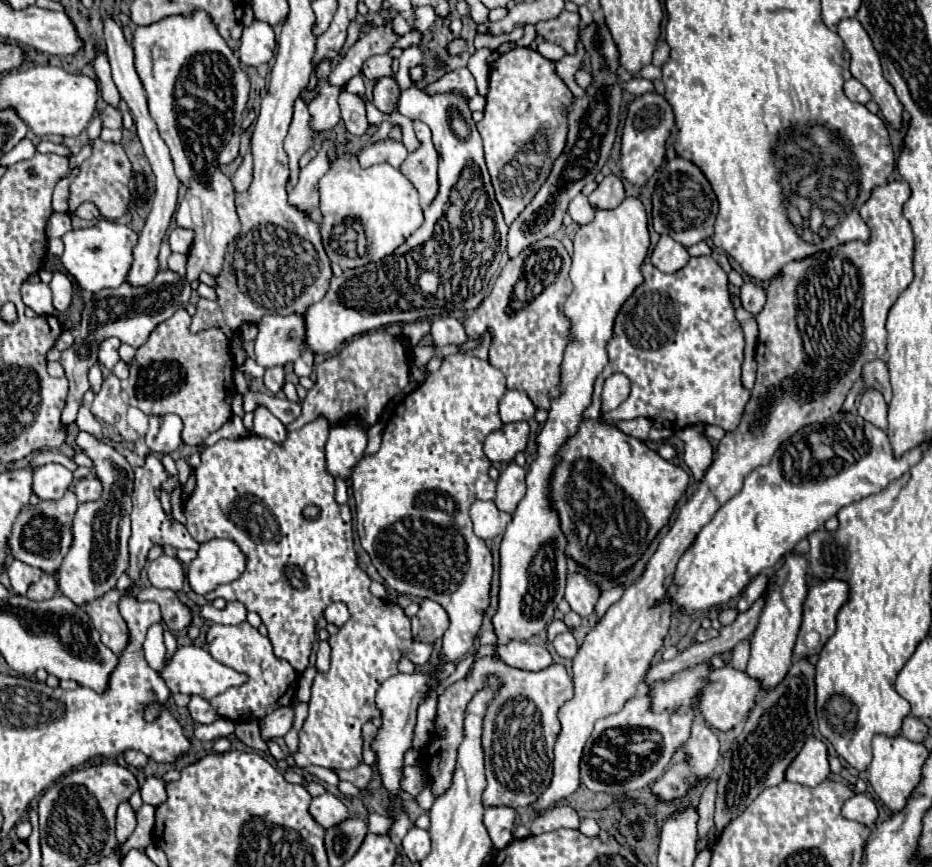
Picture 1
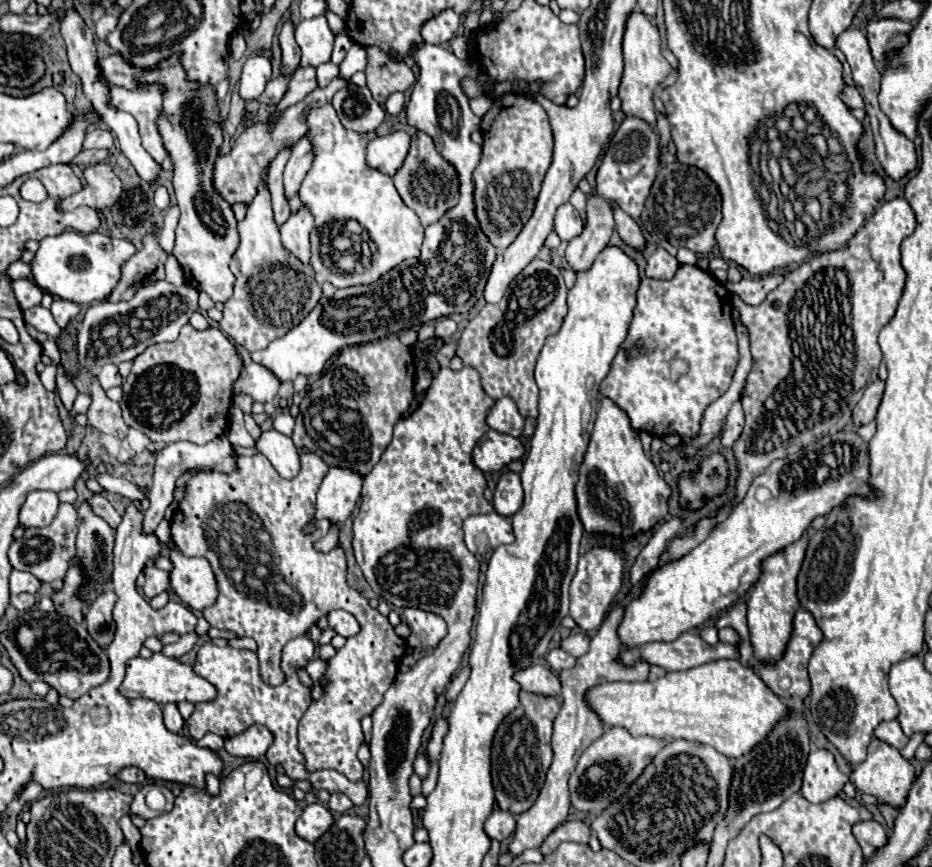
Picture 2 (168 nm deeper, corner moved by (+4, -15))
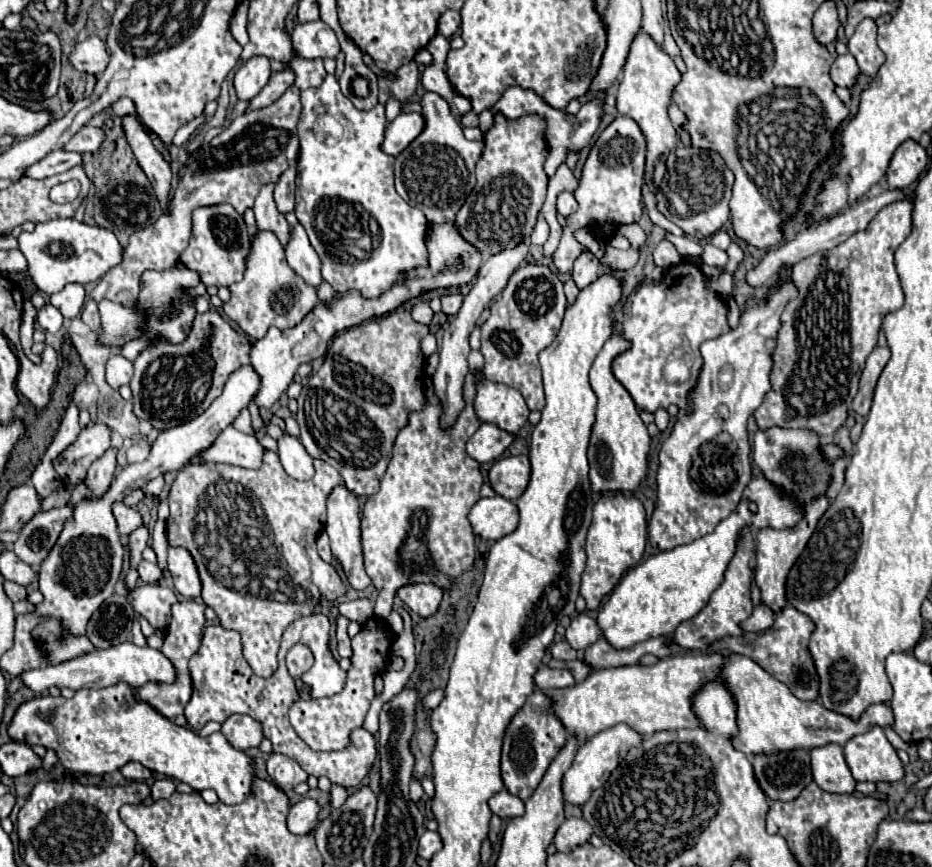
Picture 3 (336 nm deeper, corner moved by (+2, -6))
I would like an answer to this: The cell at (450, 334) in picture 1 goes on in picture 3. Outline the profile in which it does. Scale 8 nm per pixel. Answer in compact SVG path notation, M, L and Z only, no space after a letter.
M445 294L445 296L441 296L441 310L443 310L443 314L455 316L459 312L459 308L461 308L461 302L463 302L461 294Z

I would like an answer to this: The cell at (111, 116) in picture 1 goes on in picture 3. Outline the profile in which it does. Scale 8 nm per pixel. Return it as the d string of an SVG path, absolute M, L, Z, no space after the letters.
M83 126L65 146L65 150L75 150L81 154L93 154L103 144L105 132L95 126Z

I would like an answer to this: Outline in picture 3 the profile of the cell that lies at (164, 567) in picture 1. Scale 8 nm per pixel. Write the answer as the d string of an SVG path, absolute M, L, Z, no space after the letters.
M141 560L137 570L139 570L139 578L141 578L145 584L155 584L155 582L159 580L159 576L161 576L159 566L157 566L157 564L151 564L151 562L147 562L147 560Z

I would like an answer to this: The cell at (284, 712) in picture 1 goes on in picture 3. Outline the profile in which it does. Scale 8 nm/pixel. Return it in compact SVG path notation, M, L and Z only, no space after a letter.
M233 714L231 718L227 718L227 722L223 722L223 726L221 726L221 734L237 750L257 748L263 740L261 724L255 718L241 716L241 714Z

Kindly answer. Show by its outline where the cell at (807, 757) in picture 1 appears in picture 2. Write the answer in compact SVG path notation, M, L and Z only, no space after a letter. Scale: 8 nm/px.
M813 749L807 759L801 795L811 803L823 803L837 797L847 781L849 777L839 771L831 751Z

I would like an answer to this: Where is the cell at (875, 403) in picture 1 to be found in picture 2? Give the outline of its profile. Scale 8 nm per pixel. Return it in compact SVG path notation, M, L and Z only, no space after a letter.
M875 379L863 393L861 401L855 405L853 409L853 423L859 427L859 425L867 425L875 419L875 413L877 413L877 407L881 403L881 397L883 397L883 389L885 389L885 381L881 379Z

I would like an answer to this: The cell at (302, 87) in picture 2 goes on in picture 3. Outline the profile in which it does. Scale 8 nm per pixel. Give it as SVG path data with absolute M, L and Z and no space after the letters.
M281 70L271 74L267 86L249 102L249 110L255 108L265 108L269 104L273 104L275 100L279 100L287 88L291 88L295 84L295 72L293 70Z

